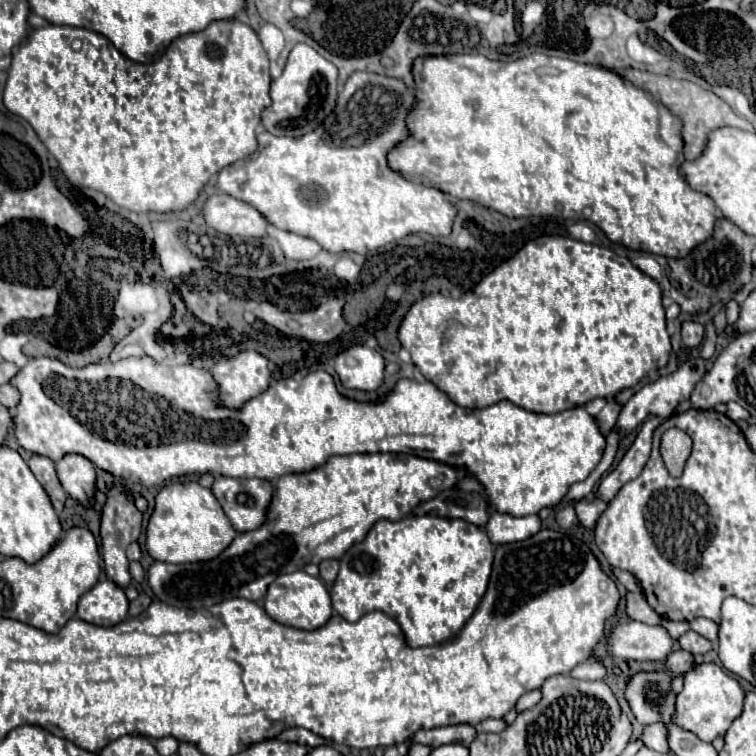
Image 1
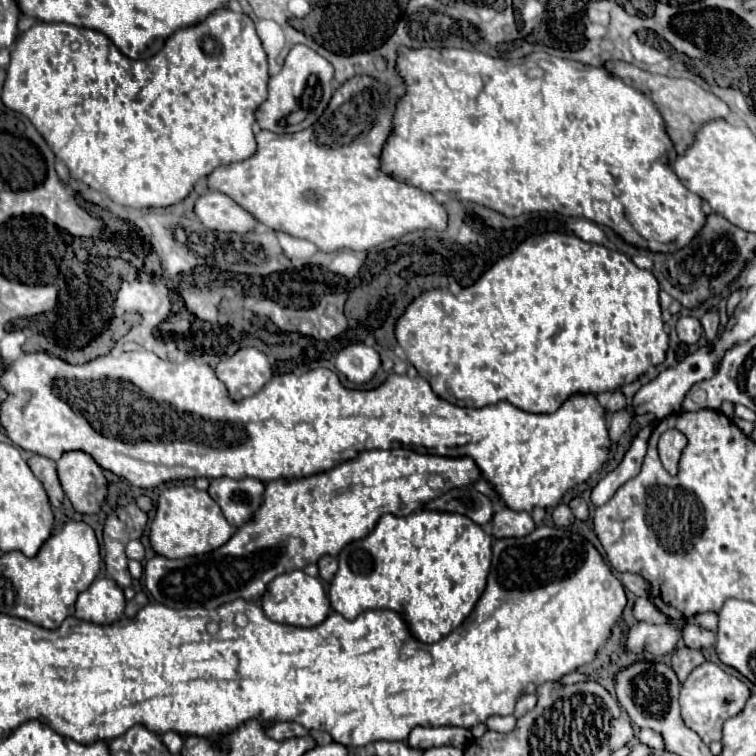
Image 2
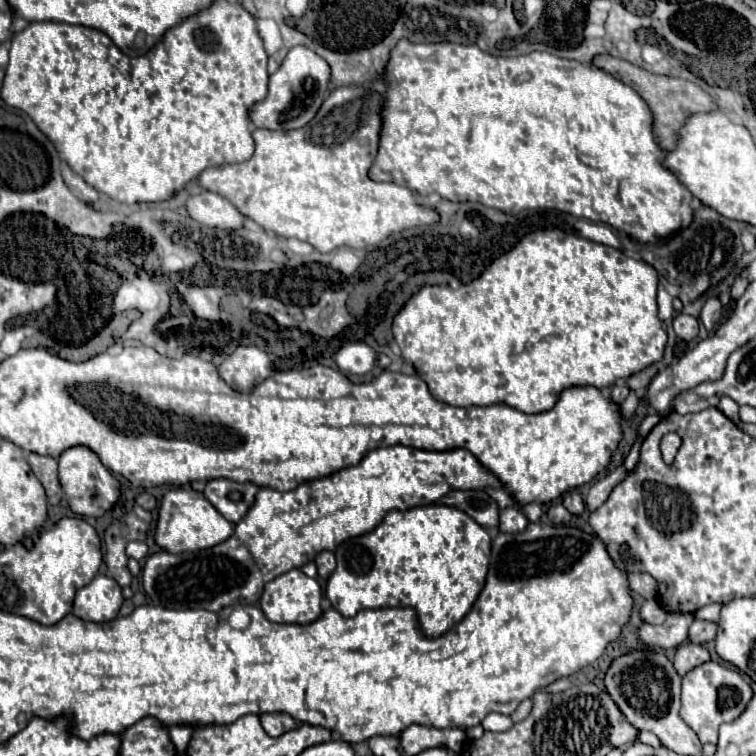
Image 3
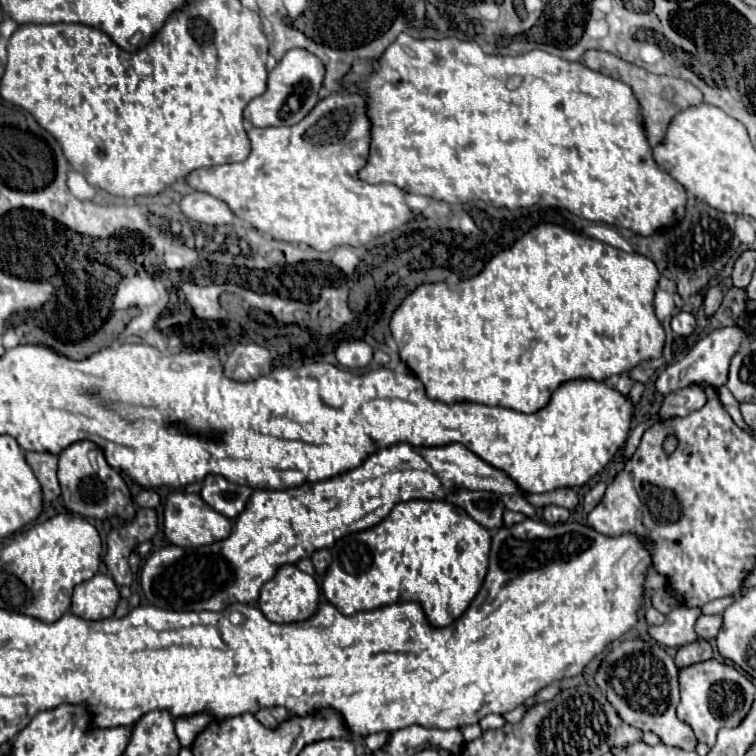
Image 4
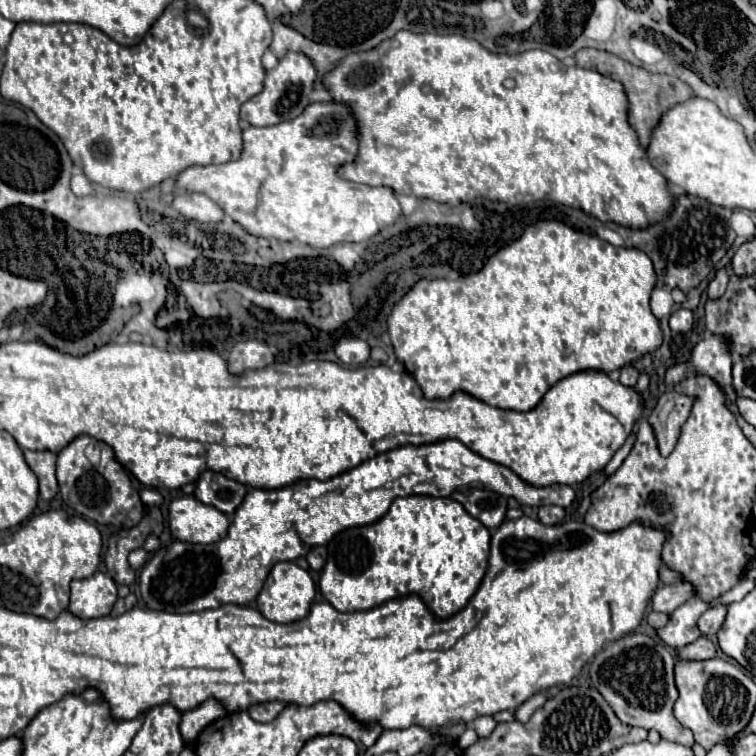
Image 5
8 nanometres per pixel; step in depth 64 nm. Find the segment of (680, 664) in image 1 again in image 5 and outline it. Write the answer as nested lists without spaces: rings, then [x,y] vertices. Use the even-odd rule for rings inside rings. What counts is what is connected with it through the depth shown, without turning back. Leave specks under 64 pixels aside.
[[[700,636],[696,642],[680,648],[676,658],[682,658],[682,660],[708,660],[708,658],[714,658],[714,656],[716,656],[716,646],[706,636]]]

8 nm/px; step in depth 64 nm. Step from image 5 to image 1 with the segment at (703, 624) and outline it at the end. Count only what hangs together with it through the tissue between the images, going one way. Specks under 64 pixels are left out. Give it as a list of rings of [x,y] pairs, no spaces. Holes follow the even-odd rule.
[[[686,632],[680,640],[678,640],[678,644],[680,644],[680,648],[682,650],[686,650],[686,652],[690,652],[690,654],[694,654],[694,656],[702,656],[702,654],[706,654],[708,650],[712,650],[712,642],[710,640],[706,640],[706,638],[702,638],[700,634],[696,634],[696,632]]]

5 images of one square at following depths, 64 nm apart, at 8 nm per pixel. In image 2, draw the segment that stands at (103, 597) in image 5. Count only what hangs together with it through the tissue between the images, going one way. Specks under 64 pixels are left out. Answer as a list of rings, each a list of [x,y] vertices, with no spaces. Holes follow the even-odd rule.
[[[112,578],[94,580],[76,600],[74,616],[94,624],[112,624],[124,616],[126,598]]]

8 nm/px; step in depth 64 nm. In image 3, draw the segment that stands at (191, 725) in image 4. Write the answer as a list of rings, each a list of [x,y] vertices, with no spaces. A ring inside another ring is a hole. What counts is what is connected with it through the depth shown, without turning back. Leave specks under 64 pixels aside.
[[[172,726],[172,728],[168,730],[170,740],[172,740],[172,744],[174,744],[174,748],[176,748],[178,754],[182,754],[182,752],[186,750],[192,732],[194,732],[194,728],[190,728],[190,726]]]

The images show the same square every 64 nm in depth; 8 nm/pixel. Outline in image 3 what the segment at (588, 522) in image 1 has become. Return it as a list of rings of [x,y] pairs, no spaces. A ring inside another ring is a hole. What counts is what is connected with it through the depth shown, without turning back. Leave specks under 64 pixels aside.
[[[566,494],[564,496],[564,500],[562,500],[562,504],[572,512],[572,514],[576,514],[576,516],[580,516],[582,512],[584,512],[584,500],[580,498],[580,494]]]

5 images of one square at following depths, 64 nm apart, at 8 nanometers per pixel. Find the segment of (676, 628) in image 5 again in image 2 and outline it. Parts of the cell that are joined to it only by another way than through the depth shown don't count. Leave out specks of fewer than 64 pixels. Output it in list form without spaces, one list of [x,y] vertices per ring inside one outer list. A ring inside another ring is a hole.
[[[638,622],[628,628],[626,640],[624,640],[624,650],[632,654],[648,652],[652,656],[666,656],[670,654],[680,640],[680,630],[672,628],[670,624],[646,624]]]

